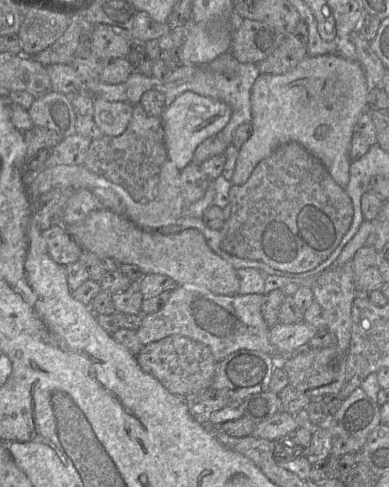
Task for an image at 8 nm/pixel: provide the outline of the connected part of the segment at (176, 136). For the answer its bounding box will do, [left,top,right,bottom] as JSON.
[161,92,232,171]

